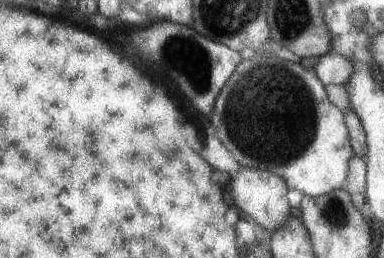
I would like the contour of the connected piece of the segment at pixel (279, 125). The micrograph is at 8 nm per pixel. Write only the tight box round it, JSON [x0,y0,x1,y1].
[209,53,353,197]

